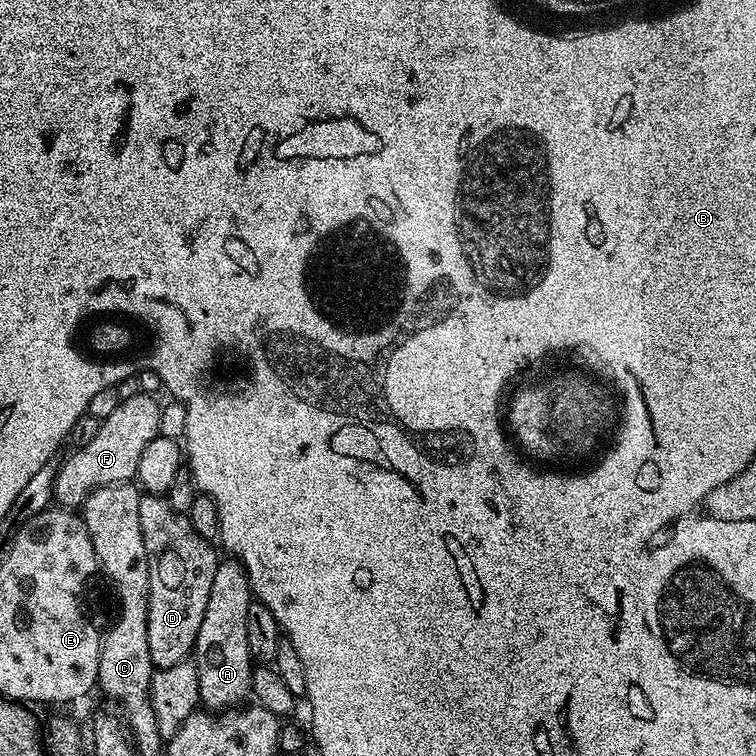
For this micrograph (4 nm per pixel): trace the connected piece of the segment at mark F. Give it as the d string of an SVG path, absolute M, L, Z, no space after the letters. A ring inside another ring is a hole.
M140 392L137 396L125 395L118 407L100 421L98 434L81 448L75 449L68 461L59 465L56 475L54 500L65 510L76 510L85 498L104 484L122 484L136 476L142 452L161 431L160 404L152 396Z

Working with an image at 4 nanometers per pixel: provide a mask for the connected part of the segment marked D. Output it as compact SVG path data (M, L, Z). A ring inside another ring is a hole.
M141 495L138 522L142 522L142 542L146 542L150 570L146 638L152 667L157 670L176 666L193 655L218 555L212 549L213 541L202 538L187 515L176 513L163 495Z

